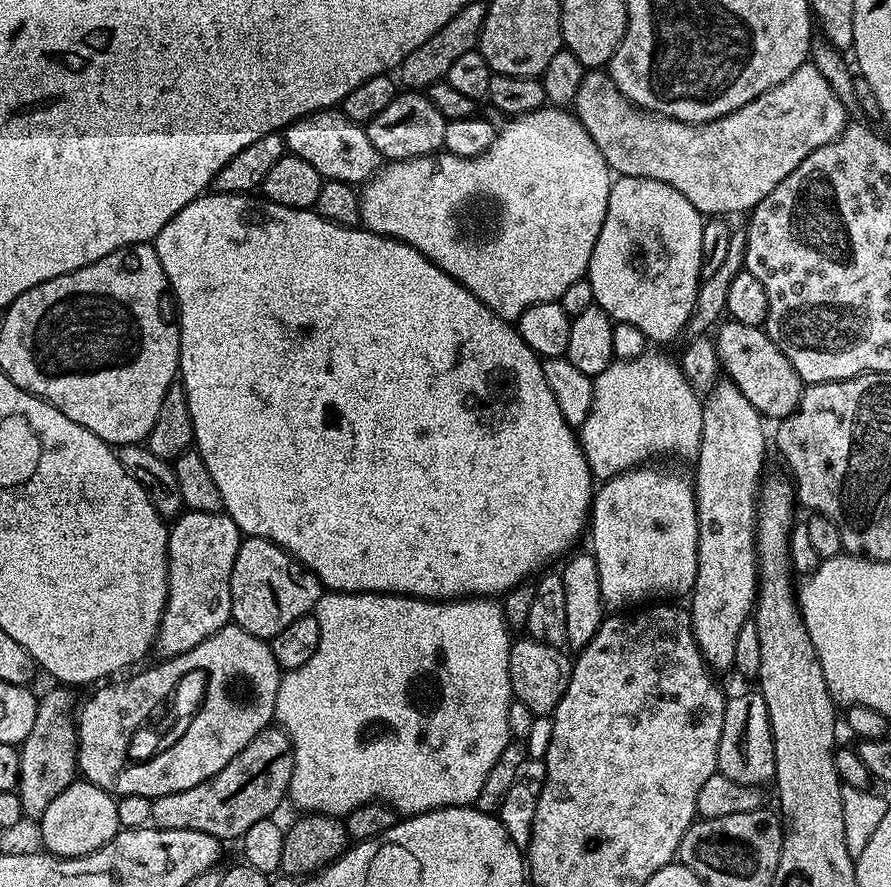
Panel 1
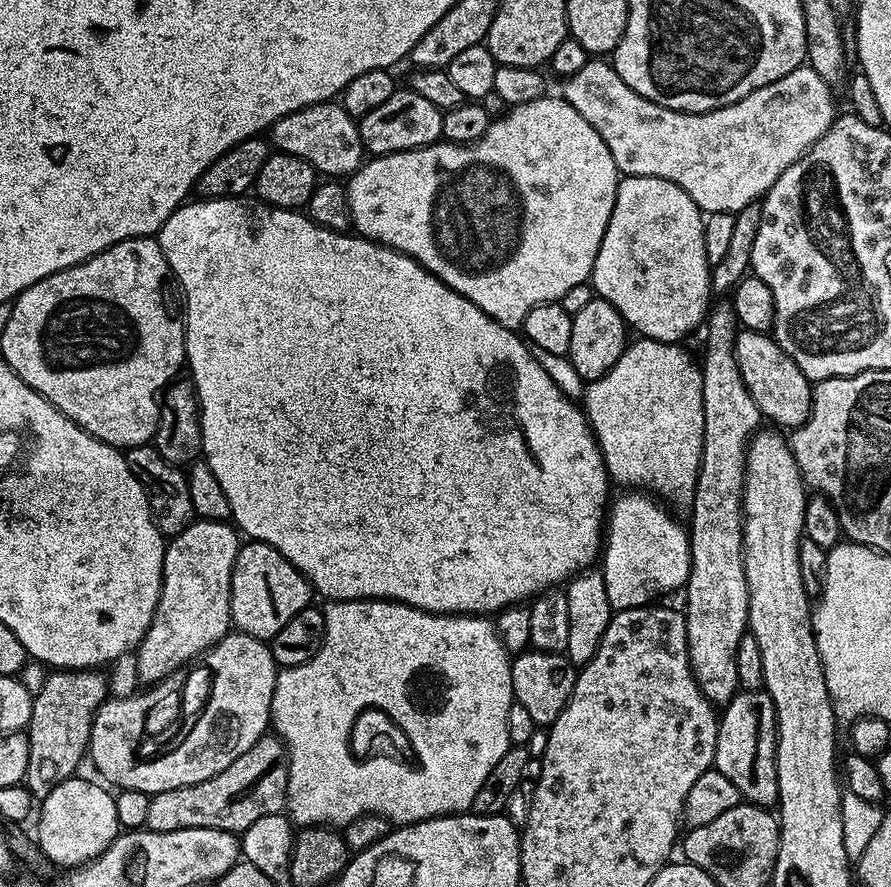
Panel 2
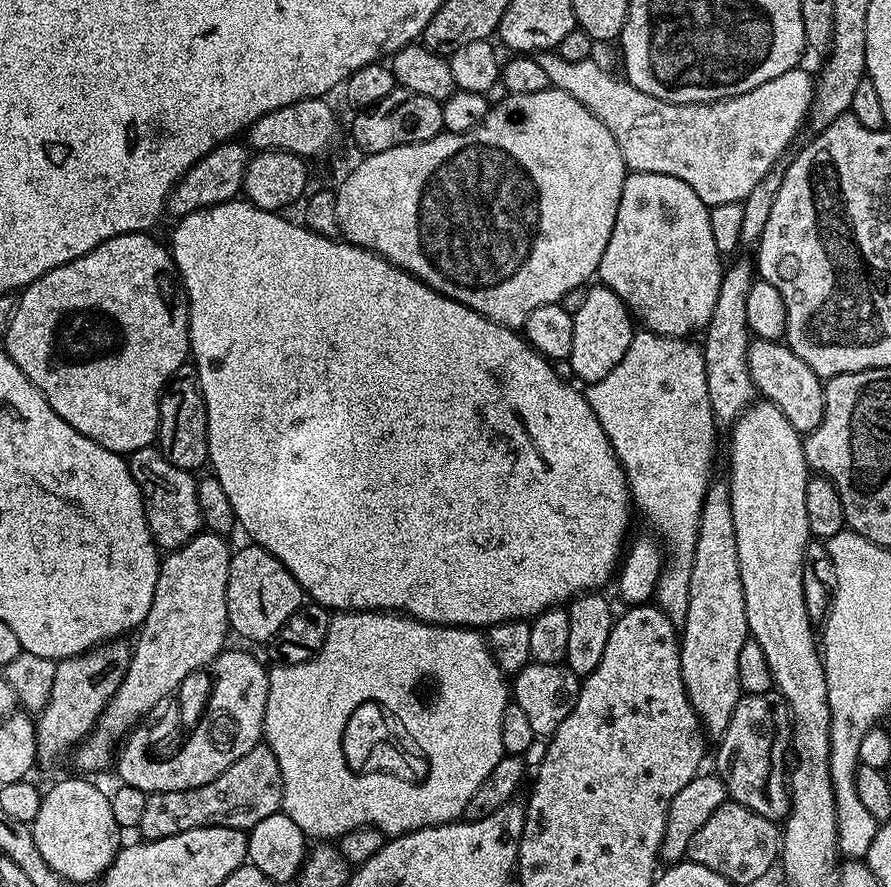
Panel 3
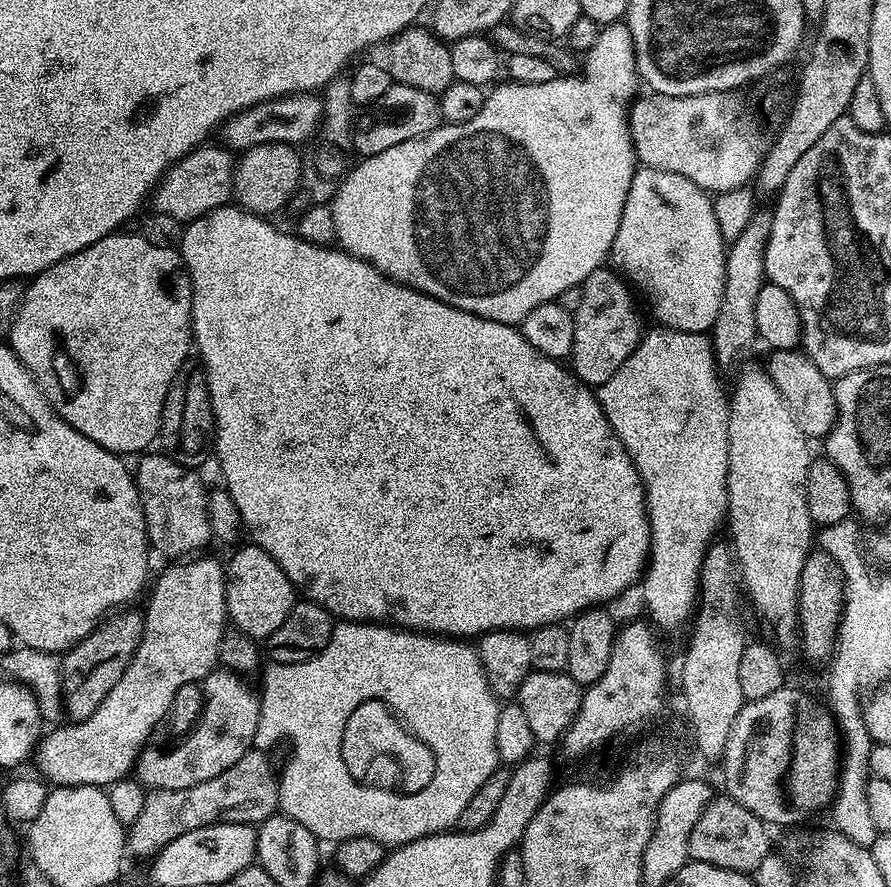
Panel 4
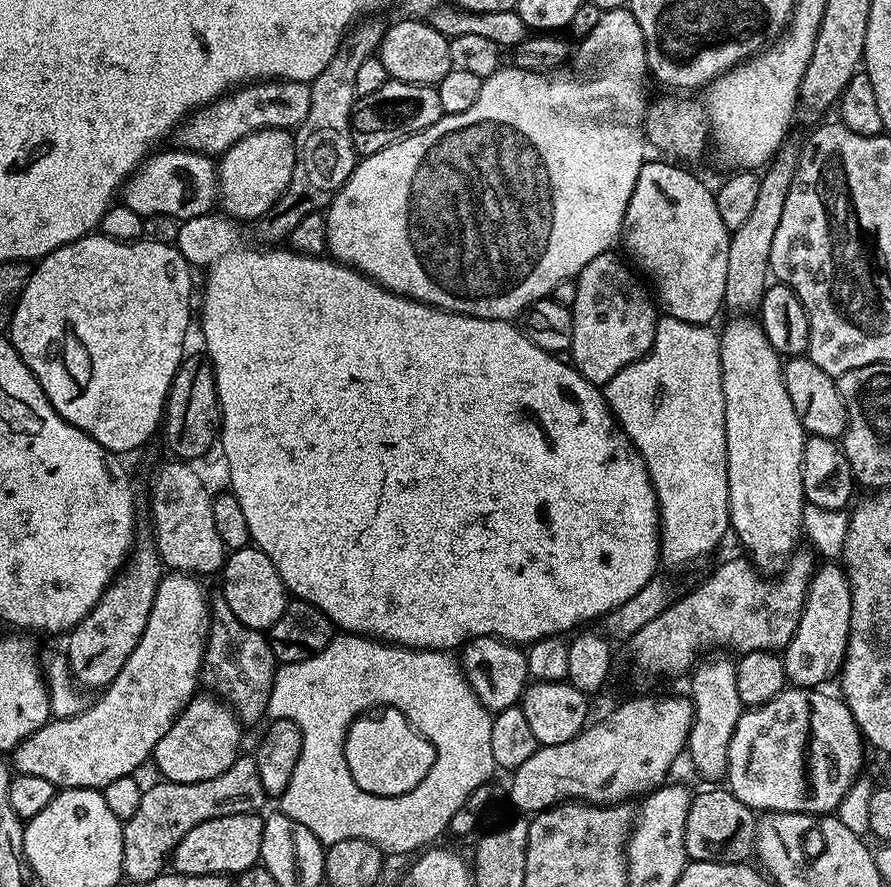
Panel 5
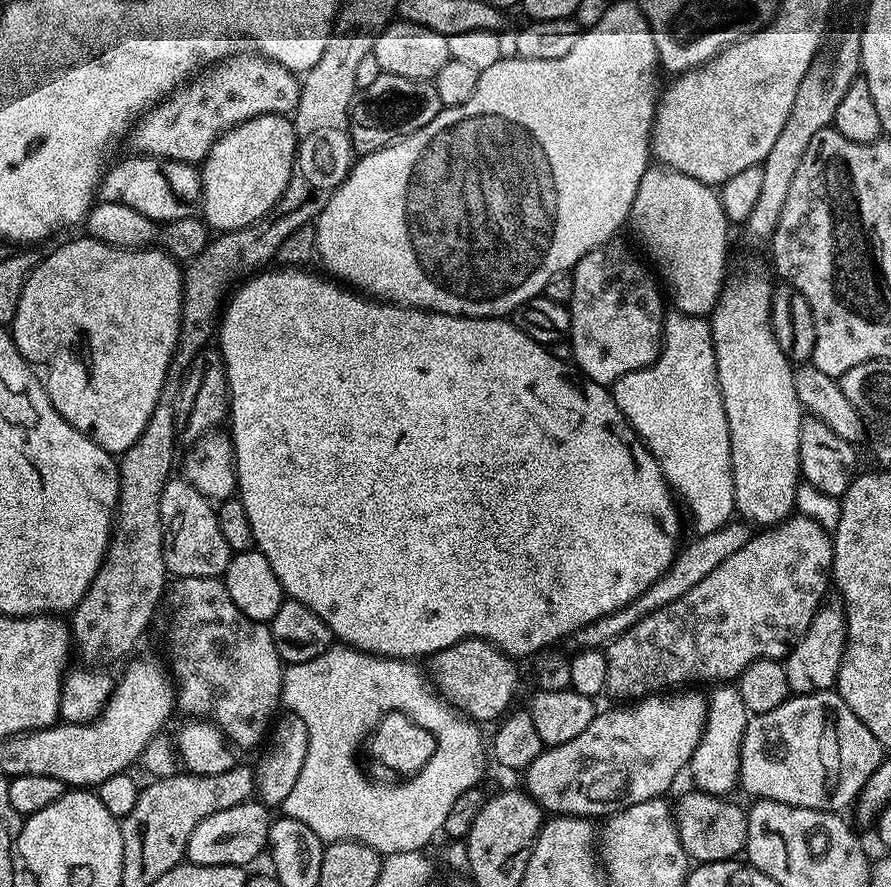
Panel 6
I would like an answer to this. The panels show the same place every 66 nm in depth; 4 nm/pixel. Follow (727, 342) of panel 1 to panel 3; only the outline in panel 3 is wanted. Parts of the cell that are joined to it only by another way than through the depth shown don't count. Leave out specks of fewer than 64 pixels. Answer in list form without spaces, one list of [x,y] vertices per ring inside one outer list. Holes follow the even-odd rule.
[[[753,339],[748,345],[748,373],[752,379],[753,389],[763,399],[768,400],[794,426],[794,430],[801,434],[813,432],[824,417],[824,384],[822,377],[814,374],[802,358],[790,350],[787,343],[779,340]]]

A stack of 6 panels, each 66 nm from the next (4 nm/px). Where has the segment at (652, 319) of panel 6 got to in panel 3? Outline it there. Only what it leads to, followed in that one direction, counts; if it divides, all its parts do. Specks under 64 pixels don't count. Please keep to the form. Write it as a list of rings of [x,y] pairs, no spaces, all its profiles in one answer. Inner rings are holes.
[[[603,286],[588,288],[586,298],[578,311],[572,313],[574,322],[574,346],[568,356],[567,363],[572,364],[572,372],[577,381],[584,380],[585,385],[598,382],[614,370],[614,366],[622,360],[634,335],[634,317],[628,307],[614,294],[614,290]]]

